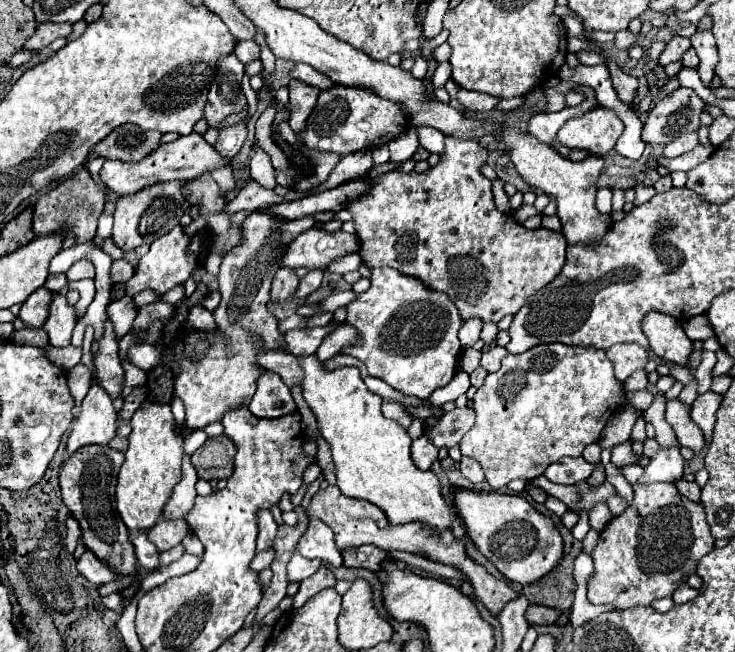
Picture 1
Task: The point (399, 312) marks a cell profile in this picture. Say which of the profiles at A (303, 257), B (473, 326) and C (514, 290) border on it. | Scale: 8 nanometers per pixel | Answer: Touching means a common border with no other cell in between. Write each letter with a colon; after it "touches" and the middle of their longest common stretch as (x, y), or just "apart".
A: apart
B: touches (458, 337)
C: touches (424, 285)

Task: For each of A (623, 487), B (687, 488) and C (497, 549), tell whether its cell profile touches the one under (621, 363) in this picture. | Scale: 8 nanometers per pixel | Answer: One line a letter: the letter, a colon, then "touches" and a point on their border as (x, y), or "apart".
A: apart
B: apart
C: apart

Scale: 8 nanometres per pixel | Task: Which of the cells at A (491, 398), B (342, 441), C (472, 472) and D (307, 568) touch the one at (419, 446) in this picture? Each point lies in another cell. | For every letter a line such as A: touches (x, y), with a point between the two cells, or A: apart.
A: apart
B: touches (412, 459)
C: apart
D: apart

